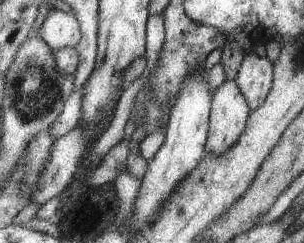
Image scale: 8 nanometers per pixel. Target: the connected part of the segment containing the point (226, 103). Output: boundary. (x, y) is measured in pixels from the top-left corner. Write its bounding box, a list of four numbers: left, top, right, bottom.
[207,79,252,154]

